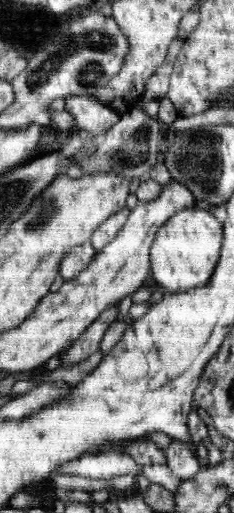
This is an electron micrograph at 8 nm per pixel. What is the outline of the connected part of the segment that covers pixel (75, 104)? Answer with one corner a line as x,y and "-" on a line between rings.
73,95
73,97
67,97
65,101
65,110
69,110
69,113
75,118
75,125
85,135
103,135
122,118
121,112
99,101
93,101
87,95

